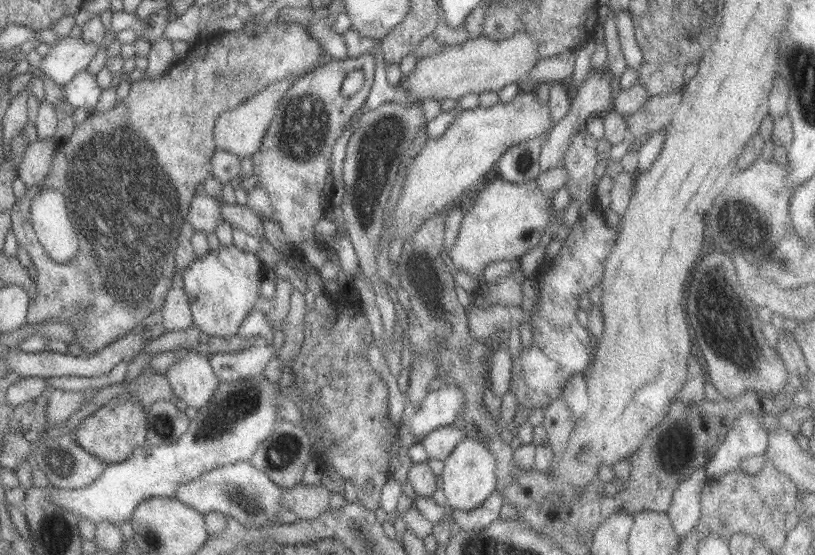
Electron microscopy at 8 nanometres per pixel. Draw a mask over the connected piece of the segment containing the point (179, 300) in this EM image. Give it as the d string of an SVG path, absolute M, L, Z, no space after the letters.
M170 287L160 308L160 314L160 323L164 332L184 331L192 326L189 303L184 290L181 288Z

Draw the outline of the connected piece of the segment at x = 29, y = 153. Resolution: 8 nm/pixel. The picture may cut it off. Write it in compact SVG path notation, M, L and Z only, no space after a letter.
M53 138L37 139L23 149L17 163L16 177L29 193L39 188L44 181L56 143Z

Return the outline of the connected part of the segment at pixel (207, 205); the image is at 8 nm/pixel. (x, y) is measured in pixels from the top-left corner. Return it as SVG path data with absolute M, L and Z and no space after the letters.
M206 194L191 197L184 220L195 232L212 232L221 221L220 204Z

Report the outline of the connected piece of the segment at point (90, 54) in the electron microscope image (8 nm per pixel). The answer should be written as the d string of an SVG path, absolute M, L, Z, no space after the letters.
M61 38L49 46L34 73L43 74L53 84L63 86L74 74L86 68L104 42L105 38L99 45L87 43L81 38Z

